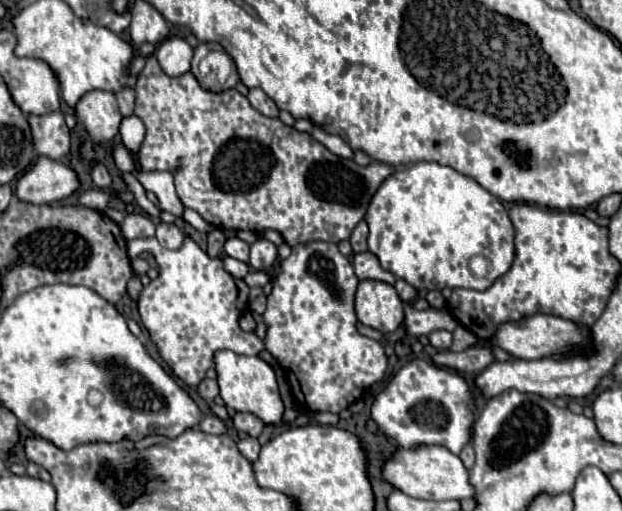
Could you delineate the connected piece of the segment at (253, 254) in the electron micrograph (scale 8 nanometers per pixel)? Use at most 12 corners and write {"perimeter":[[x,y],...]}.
{"perimeter":[[264,238],[250,246],[250,268],[270,272],[276,246]]}

